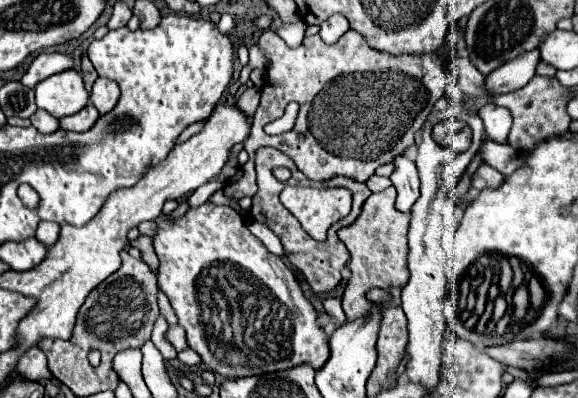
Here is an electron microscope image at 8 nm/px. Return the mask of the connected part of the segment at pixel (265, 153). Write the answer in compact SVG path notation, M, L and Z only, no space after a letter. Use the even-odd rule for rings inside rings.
M259 148L259 152L255 154L255 170L257 170L257 194L253 196L253 206L251 206L251 210L249 210L249 216L251 216L253 220L257 220L257 222L263 222L269 230L273 230L273 232L279 236L279 240L281 240L281 244L283 244L283 248L285 248L285 258L287 258L297 270L301 270L301 274L305 276L307 284L311 286L311 290L313 290L315 294L331 292L331 290L339 284L339 280L341 280L341 270L343 270L343 266L345 266L347 260L349 260L349 252L347 252L347 248L343 246L343 242L337 238L337 230L339 230L343 224L351 224L351 222L359 216L365 198L371 194L369 188L367 188L365 184L355 182L355 180L347 180L347 176L335 176L335 178L327 180L329 186L345 186L345 188L351 190L351 194L353 194L353 208L351 208L351 212L349 212L347 218L343 218L343 220L339 220L339 224L333 224L333 226L331 226L331 232L327 232L327 240L315 242L315 240L301 228L301 224L297 222L297 218L295 218L285 206L281 206L281 202L279 202L279 192L281 192L283 186L299 186L299 182L311 182L311 180L307 180L301 172L297 172L295 164L293 164L285 154L281 154L281 152L275 150L275 148ZM281 166L291 170L291 178L285 180L285 182L281 182L281 180L277 180L277 178L273 176L273 168L281 168Z

